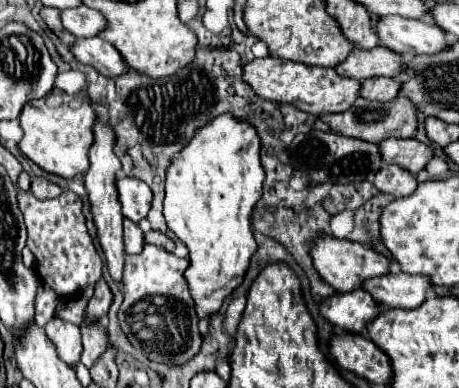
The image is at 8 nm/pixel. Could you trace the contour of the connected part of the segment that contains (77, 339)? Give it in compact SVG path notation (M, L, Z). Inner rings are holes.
M53 317L47 325L45 325L45 333L47 337L53 341L53 345L57 347L59 357L67 363L67 365L75 365L81 357L81 331L79 325L61 321L57 317Z

